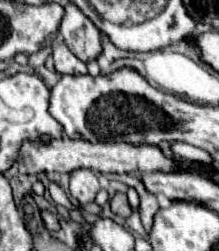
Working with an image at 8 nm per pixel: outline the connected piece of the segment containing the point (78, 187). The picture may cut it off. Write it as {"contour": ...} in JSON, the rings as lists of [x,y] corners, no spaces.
{"contour":[[[78,169],[70,175],[70,193],[74,199],[78,199],[80,205],[94,203],[98,191],[100,191],[100,183],[94,171]]]}

